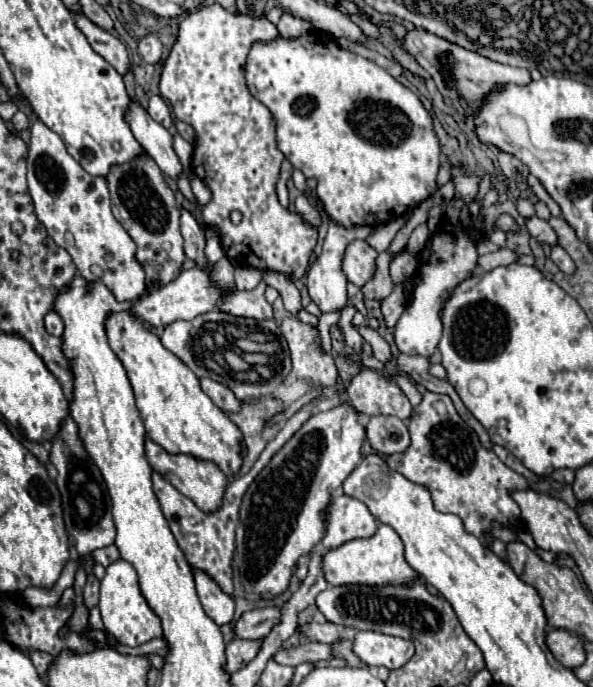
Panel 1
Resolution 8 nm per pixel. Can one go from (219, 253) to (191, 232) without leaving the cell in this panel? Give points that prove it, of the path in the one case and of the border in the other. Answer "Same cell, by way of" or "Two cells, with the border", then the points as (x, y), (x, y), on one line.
Two cells, with the border (207, 239), (204, 252), (210, 265)

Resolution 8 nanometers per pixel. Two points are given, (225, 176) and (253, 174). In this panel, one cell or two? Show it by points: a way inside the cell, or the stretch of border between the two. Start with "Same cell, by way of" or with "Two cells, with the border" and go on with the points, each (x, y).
Same cell, by way of (240, 169)

